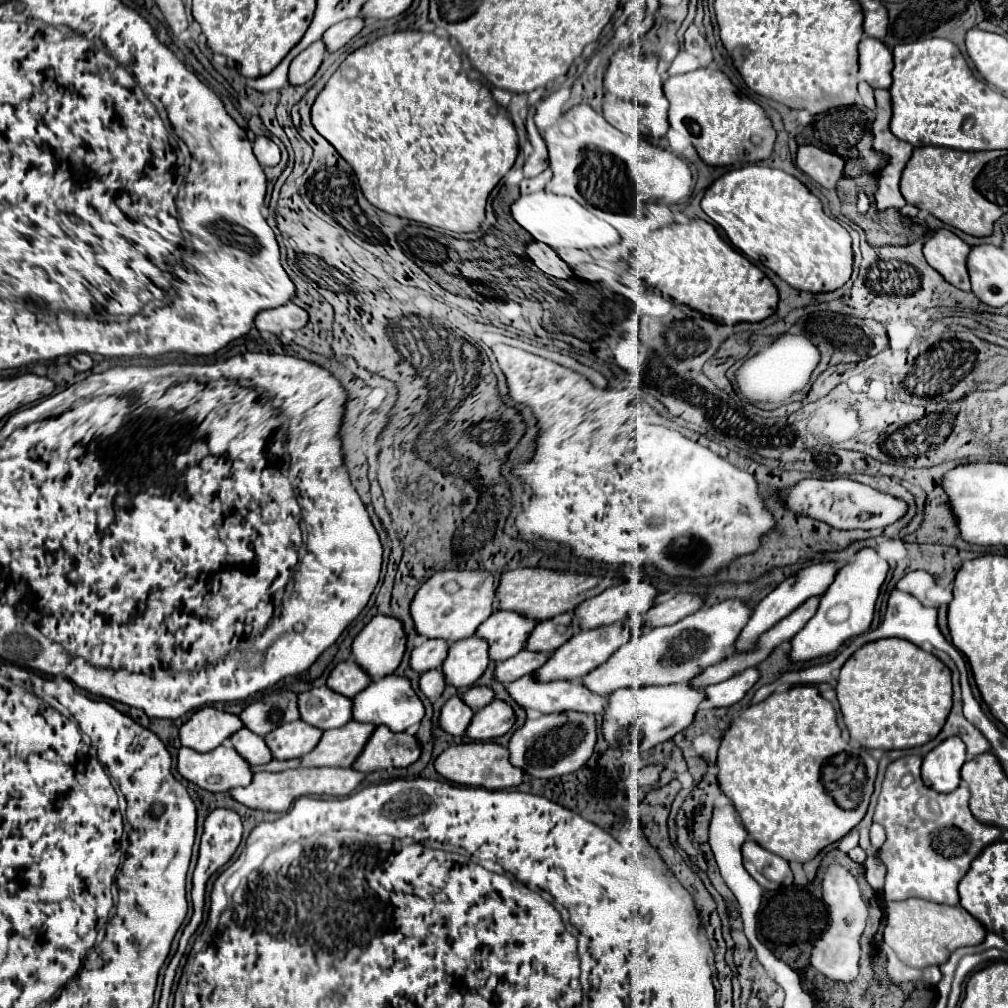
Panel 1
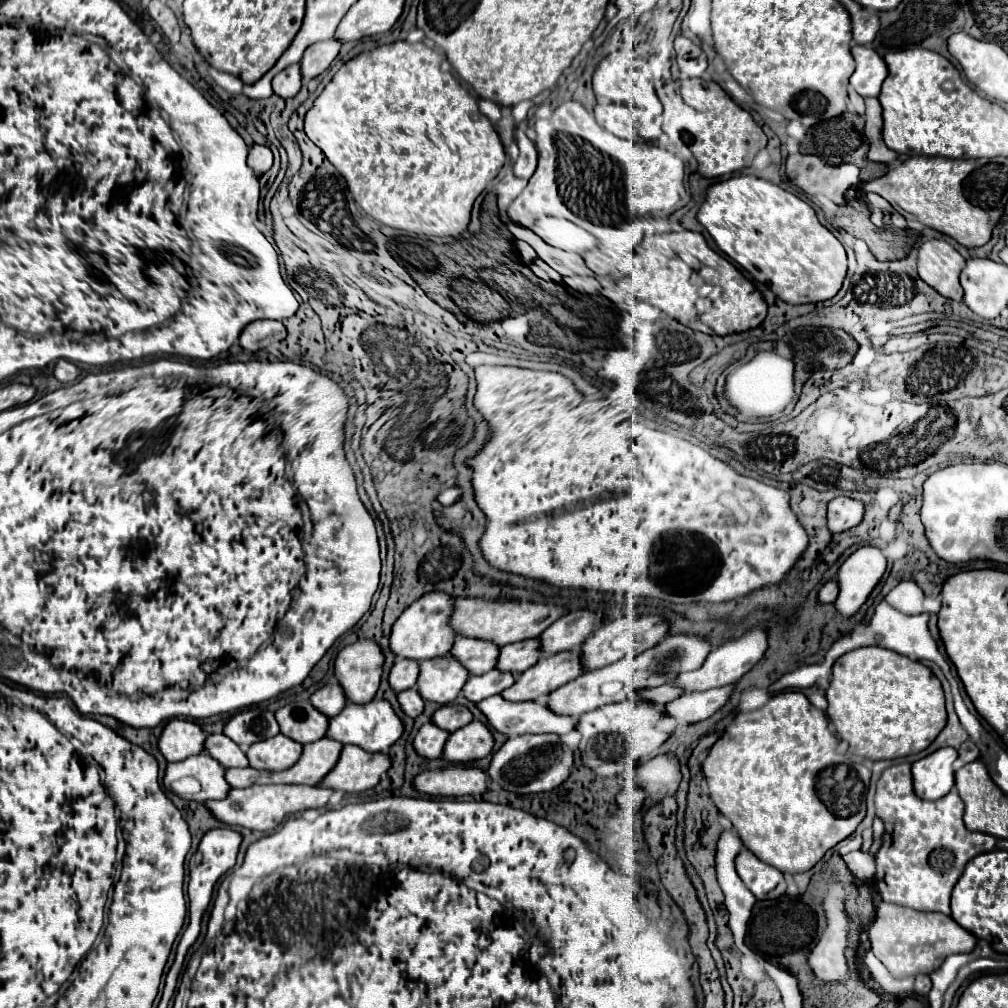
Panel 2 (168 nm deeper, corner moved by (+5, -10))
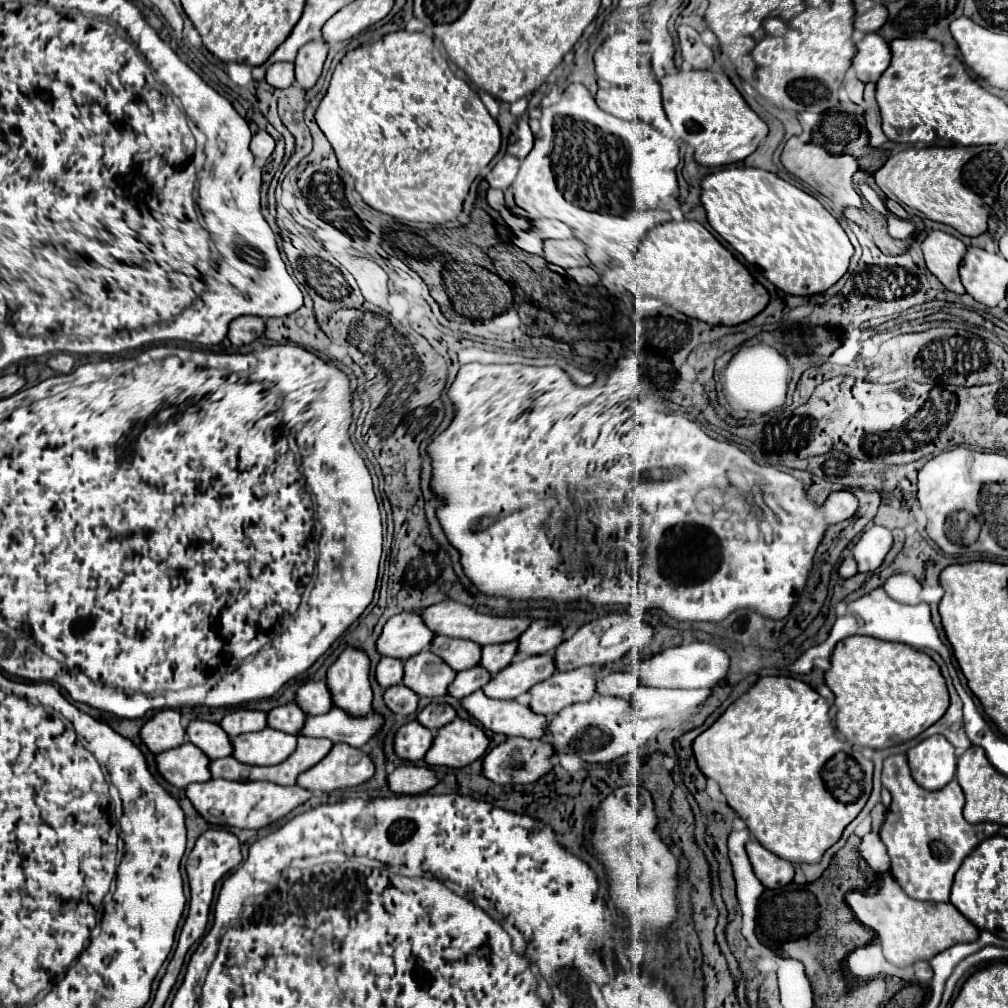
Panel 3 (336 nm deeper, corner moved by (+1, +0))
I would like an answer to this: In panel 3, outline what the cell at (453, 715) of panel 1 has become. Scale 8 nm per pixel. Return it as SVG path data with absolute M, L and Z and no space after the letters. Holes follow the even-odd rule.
M412 720L396 732L394 748L402 760L416 762L426 756L432 742L434 742L434 732L422 724L418 724L418 720Z

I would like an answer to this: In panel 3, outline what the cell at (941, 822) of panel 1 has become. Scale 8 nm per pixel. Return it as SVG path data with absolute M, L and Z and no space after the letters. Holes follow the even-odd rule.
M894 754L884 760L882 786L892 794L892 804L880 828L880 838L892 862L890 874L910 898L948 902L950 886L962 860L982 840L998 834L1000 826L994 822L966 822L962 816L964 792L958 780L954 778L946 788L938 792L924 790L914 782L904 754Z

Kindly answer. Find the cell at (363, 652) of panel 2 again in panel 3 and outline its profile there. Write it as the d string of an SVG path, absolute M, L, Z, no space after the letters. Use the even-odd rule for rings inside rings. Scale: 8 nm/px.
M346 646L328 668L326 682L332 688L332 700L336 700L338 708L354 716L366 716L372 710L370 658L364 650Z

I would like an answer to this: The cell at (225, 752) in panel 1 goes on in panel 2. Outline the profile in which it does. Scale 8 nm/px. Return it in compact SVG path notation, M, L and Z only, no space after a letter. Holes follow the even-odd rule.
M200 752L192 758L168 764L166 774L164 774L164 786L168 788L170 782L174 782L182 776L192 776L202 784L202 790L198 794L190 796L190 800L196 800L196 802L224 798L230 790L228 782L224 780L224 768L204 752Z

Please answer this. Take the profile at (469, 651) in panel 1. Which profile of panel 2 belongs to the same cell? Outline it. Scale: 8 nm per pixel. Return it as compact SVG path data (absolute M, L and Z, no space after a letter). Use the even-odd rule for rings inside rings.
M446 654L440 658L420 662L416 690L424 700L450 704L458 698L466 680L466 668L460 662L456 662L450 654Z

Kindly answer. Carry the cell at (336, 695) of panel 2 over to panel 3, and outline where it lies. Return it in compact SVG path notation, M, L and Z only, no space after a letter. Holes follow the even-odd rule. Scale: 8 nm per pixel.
M306 682L304 686L300 686L300 690L296 694L296 702L310 716L324 714L324 712L328 712L334 706L332 694L330 694L326 682Z

